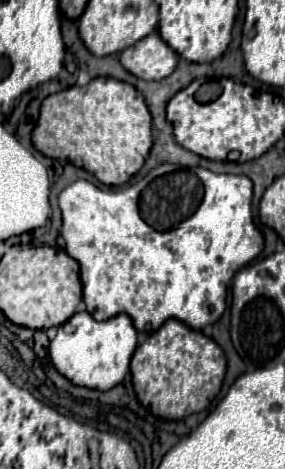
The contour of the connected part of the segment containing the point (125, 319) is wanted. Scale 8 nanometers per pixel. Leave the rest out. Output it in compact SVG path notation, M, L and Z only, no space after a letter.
M76 312L70 320L58 326L58 332L50 342L50 358L56 370L70 382L94 390L110 390L126 376L134 348L136 328L128 314L118 314L110 320L96 322L88 312Z

